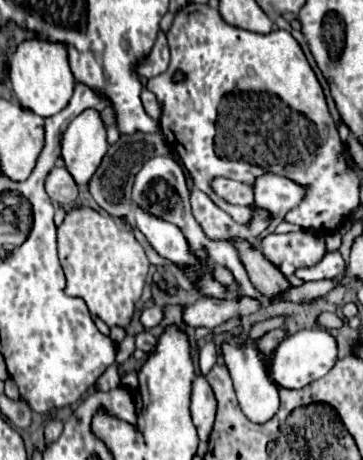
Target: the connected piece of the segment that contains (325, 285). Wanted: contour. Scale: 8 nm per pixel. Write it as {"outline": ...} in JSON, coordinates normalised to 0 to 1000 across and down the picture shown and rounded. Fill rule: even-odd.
{"outline":[[[882,609],[882,613],[837,613],[821,626],[799,626],[771,648],[777,652],[810,652],[810,657],[843,657],[865,648],[898,643],[926,622],[926,609]]]}

